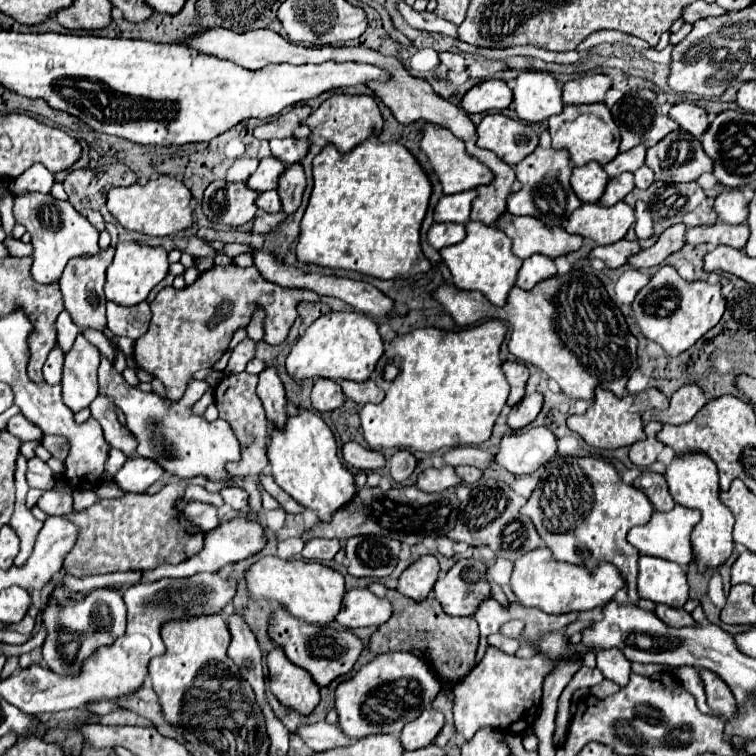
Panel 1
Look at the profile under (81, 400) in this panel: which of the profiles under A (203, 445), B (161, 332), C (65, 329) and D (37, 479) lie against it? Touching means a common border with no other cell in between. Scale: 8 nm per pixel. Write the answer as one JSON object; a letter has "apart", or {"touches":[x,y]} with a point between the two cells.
{"A":{"touches":[97,374]},"B":"apart","C":{"touches":[72,342]},"D":"apart"}

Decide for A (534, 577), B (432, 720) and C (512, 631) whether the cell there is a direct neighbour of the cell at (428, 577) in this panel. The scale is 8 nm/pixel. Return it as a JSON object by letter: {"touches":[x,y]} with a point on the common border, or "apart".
{"A":"apart","B":"apart","C":"apart"}

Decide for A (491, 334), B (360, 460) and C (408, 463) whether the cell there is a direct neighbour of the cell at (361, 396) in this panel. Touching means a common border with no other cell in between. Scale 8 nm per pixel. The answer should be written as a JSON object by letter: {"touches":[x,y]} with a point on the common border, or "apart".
{"A":{"touches":[378,387]},"B":"apart","C":"apart"}

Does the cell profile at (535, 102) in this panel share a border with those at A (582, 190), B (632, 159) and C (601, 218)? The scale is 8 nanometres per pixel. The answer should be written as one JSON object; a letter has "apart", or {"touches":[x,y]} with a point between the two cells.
{"A":"apart","B":"apart","C":"apart"}

